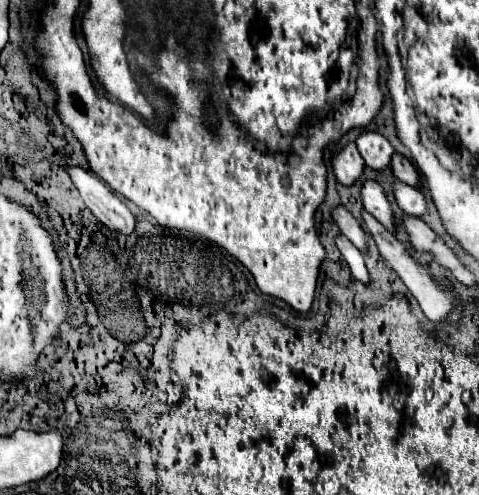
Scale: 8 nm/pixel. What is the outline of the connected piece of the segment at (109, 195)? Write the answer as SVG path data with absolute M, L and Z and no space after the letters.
M66 166L66 172L70 174L74 186L78 188L84 204L92 210L92 214L106 224L110 230L130 234L134 232L136 220L132 212L124 206L124 202L90 170L84 170L80 166Z

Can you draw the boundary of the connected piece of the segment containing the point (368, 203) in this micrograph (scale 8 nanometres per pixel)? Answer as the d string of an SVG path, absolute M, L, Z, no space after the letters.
M366 180L360 188L360 196L362 196L364 210L372 214L376 220L380 220L380 224L386 226L390 232L394 232L394 216L382 186L374 180Z

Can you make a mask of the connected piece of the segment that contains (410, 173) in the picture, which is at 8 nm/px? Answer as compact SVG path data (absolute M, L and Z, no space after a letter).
M394 154L390 166L392 166L392 174L394 174L400 182L410 184L410 186L418 186L418 184L420 184L420 176L418 176L416 168L412 166L412 162L410 162L408 158L404 158L404 156L400 156L400 154Z

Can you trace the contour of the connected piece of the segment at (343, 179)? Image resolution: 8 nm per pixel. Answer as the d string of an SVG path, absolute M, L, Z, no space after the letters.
M348 142L342 150L338 150L334 156L332 156L332 170L334 170L334 176L340 184L354 184L362 170L364 170L364 160L362 156L358 154L354 142Z

